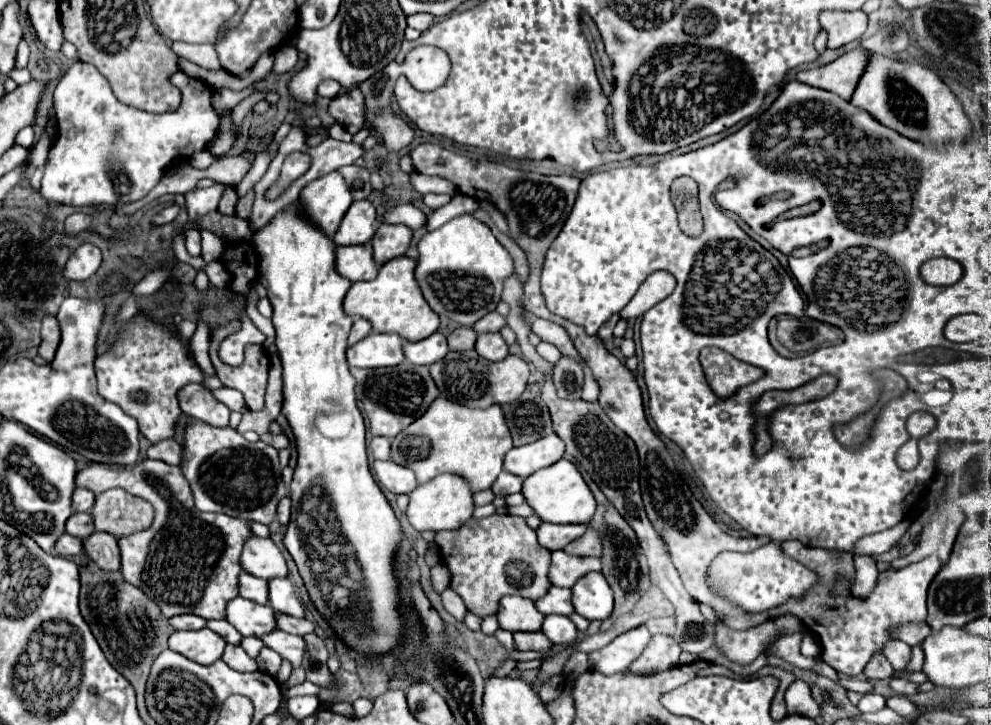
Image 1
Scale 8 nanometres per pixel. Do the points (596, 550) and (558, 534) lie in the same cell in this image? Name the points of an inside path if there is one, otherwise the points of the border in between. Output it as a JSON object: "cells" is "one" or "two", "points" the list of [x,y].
{"cells":"two","points":[[564,550],[566,548],[566,545],[569,545],[572,541],[578,540],[578,537],[581,537],[586,532],[587,526]]}

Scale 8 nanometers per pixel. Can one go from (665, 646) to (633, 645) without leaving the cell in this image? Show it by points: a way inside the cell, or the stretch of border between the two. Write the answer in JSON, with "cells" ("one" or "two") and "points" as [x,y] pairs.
{"cells":"two","points":[[625,672],[628,665],[633,664],[649,645],[651,635]]}

